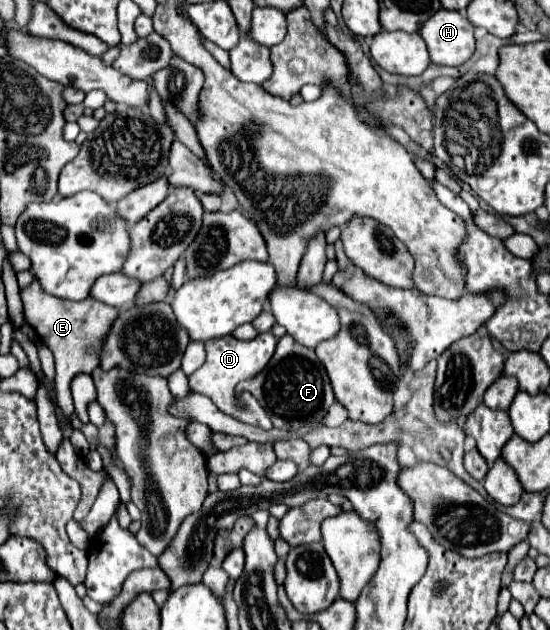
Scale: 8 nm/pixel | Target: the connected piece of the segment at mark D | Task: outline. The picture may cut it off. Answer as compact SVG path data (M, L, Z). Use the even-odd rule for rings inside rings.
M261 333L251 341L241 341L241 339L235 339L231 335L207 341L205 343L207 361L193 375L189 375L189 387L195 393L207 395L219 407L219 411L223 411L223 413L227 413L243 423L257 425L261 429L271 429L271 421L269 421L267 413L261 409L261 405L257 405L257 399L249 391L241 391L237 397L235 387L245 379L253 379L269 363L269 359L275 353L275 345L277 345L277 339L271 333ZM237 399L241 399L245 403L245 407L241 407L237 403Z

